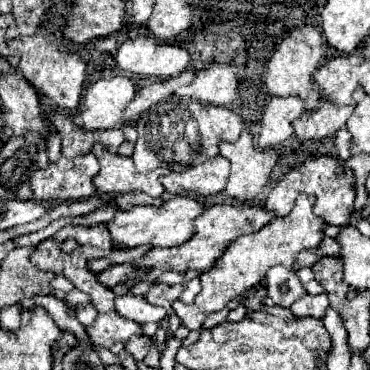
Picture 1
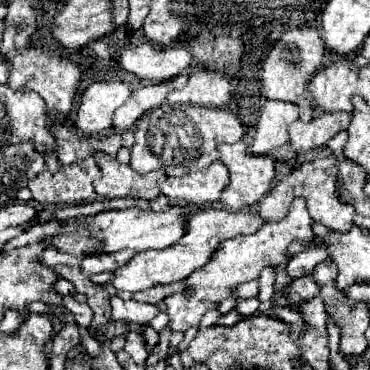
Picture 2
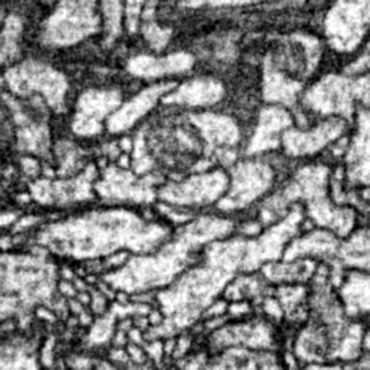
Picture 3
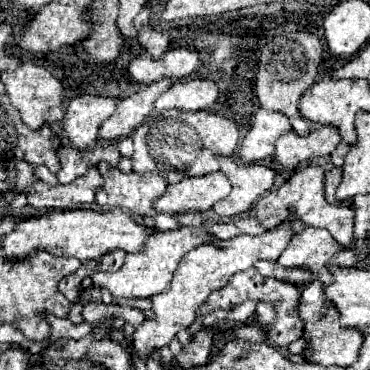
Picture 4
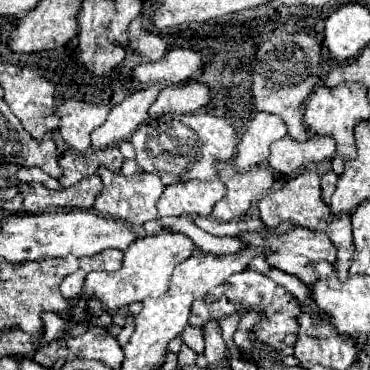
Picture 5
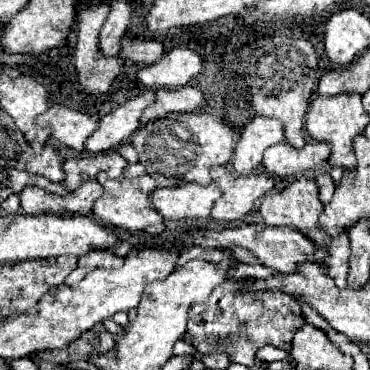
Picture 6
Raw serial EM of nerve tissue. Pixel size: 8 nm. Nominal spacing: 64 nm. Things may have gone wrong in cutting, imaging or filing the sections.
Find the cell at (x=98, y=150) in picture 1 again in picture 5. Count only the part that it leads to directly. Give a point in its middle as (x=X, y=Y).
(x=132, y=200)

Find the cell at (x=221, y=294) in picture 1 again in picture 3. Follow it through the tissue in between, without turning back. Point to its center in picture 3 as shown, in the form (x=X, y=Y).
(x=201, y=286)

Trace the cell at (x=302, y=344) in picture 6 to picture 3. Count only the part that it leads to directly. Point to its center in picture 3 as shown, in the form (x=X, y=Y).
(x=345, y=338)

